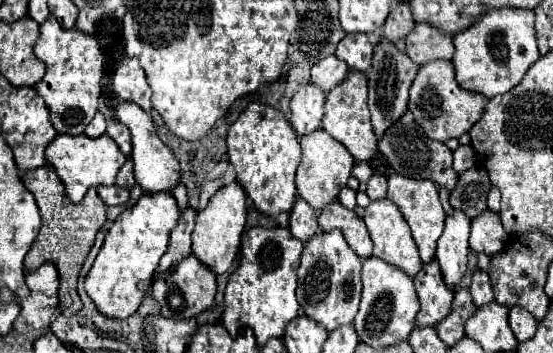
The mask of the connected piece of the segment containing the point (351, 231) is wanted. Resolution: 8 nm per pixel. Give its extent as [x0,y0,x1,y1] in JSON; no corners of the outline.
[319,200,373,258]

